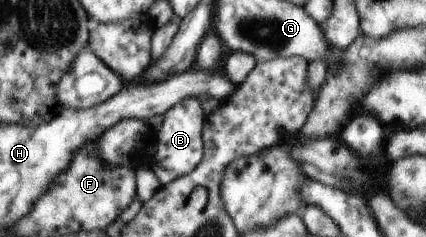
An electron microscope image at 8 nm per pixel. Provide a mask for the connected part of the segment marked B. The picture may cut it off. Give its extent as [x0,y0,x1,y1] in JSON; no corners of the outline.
[149,97,205,186]

